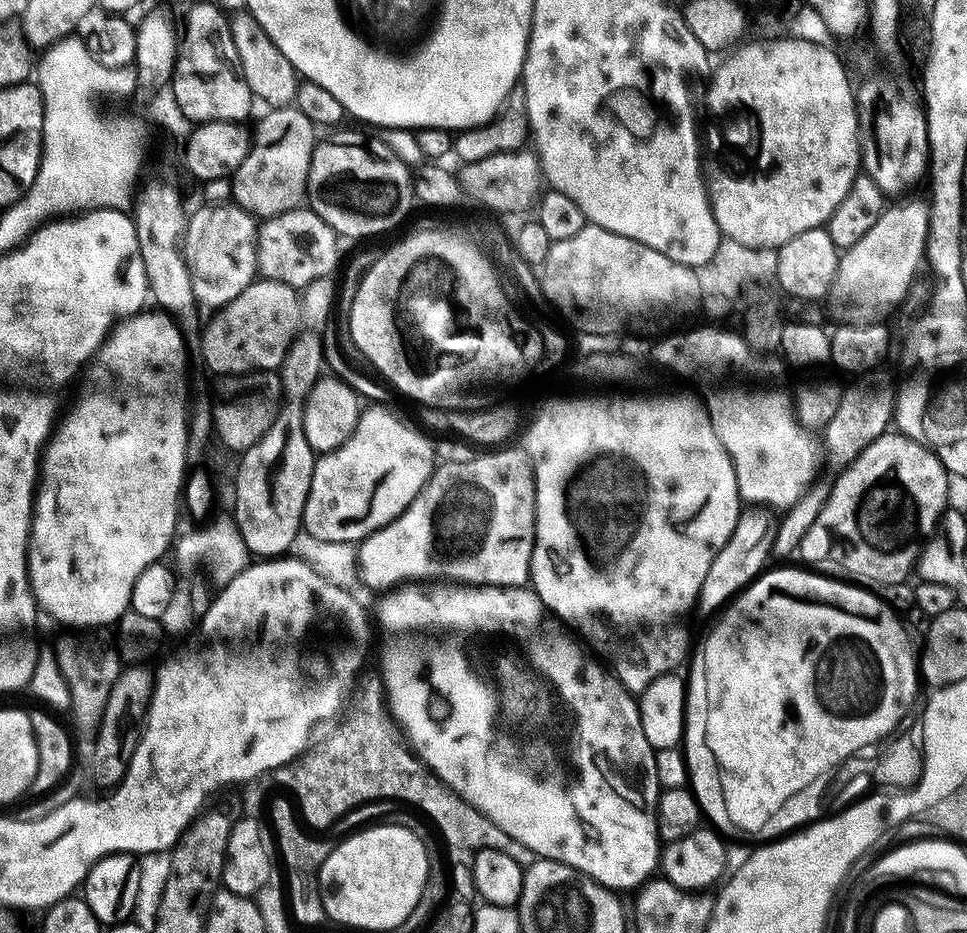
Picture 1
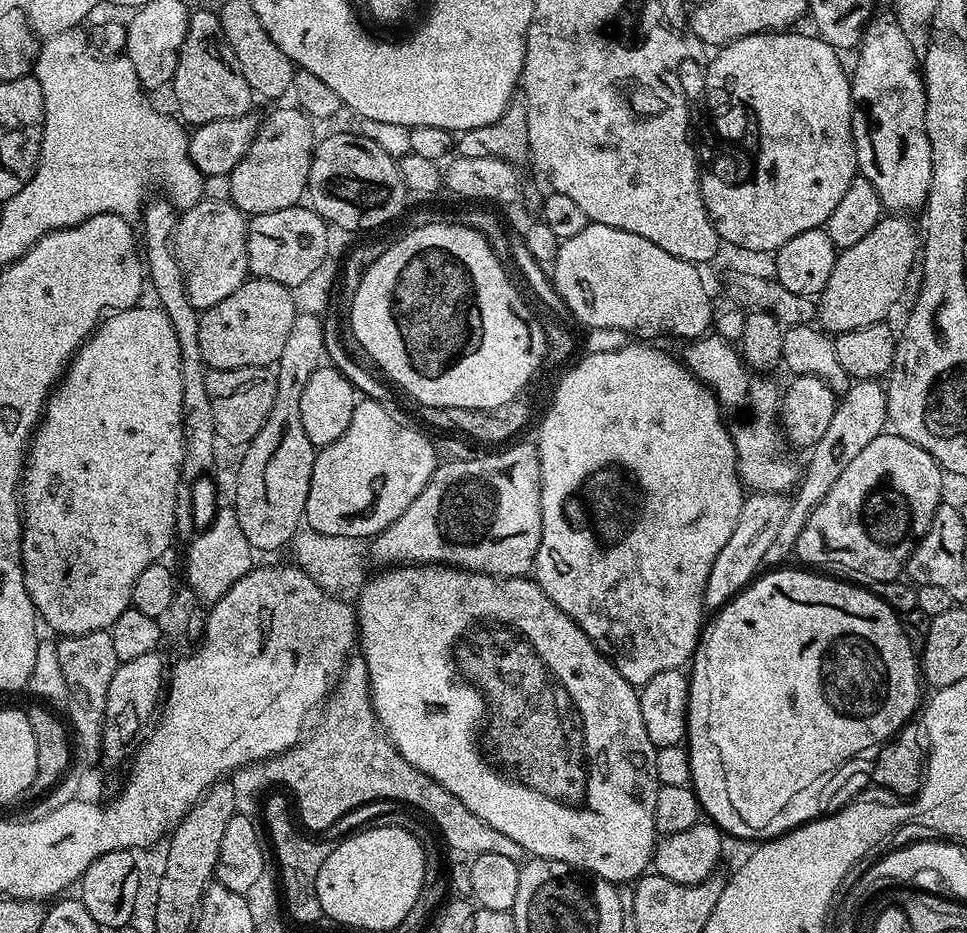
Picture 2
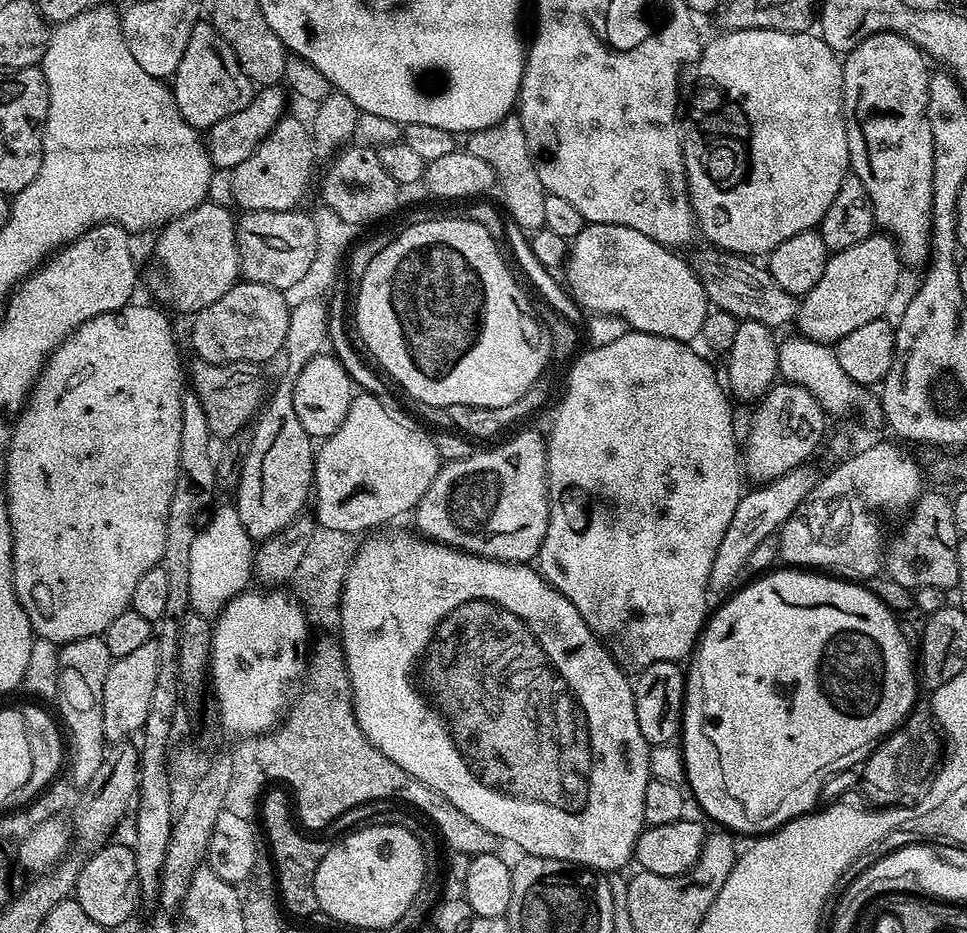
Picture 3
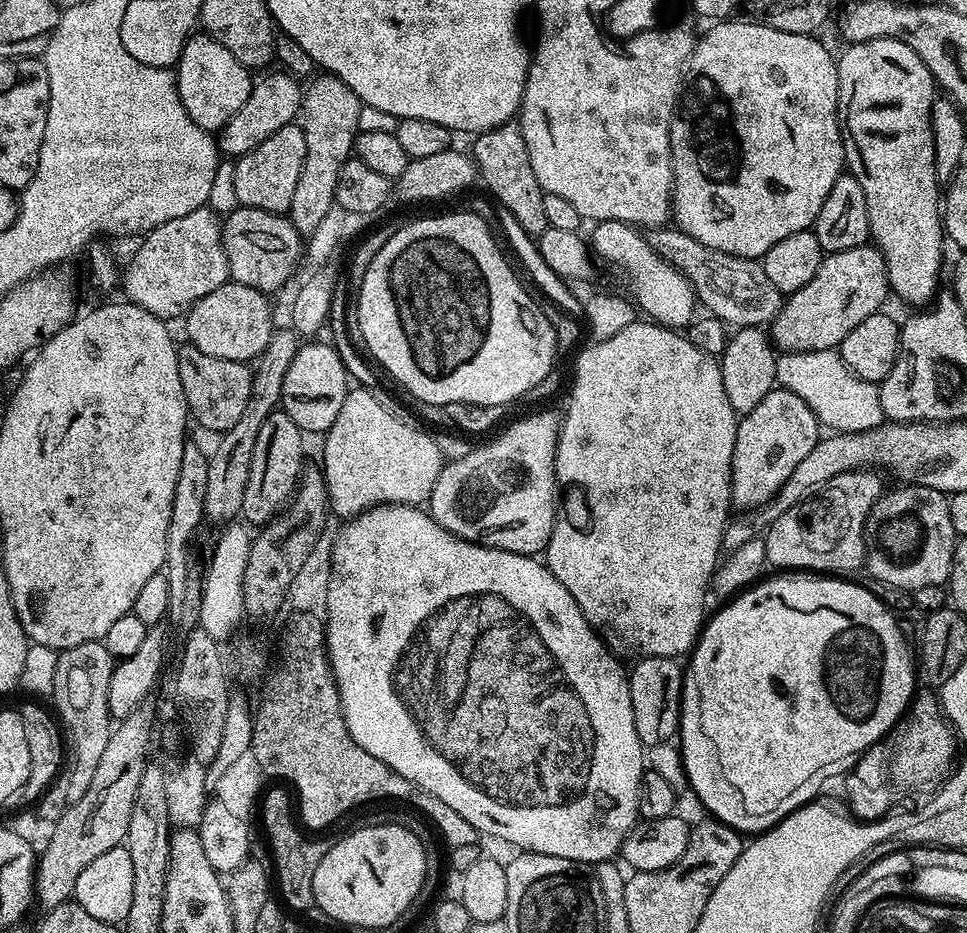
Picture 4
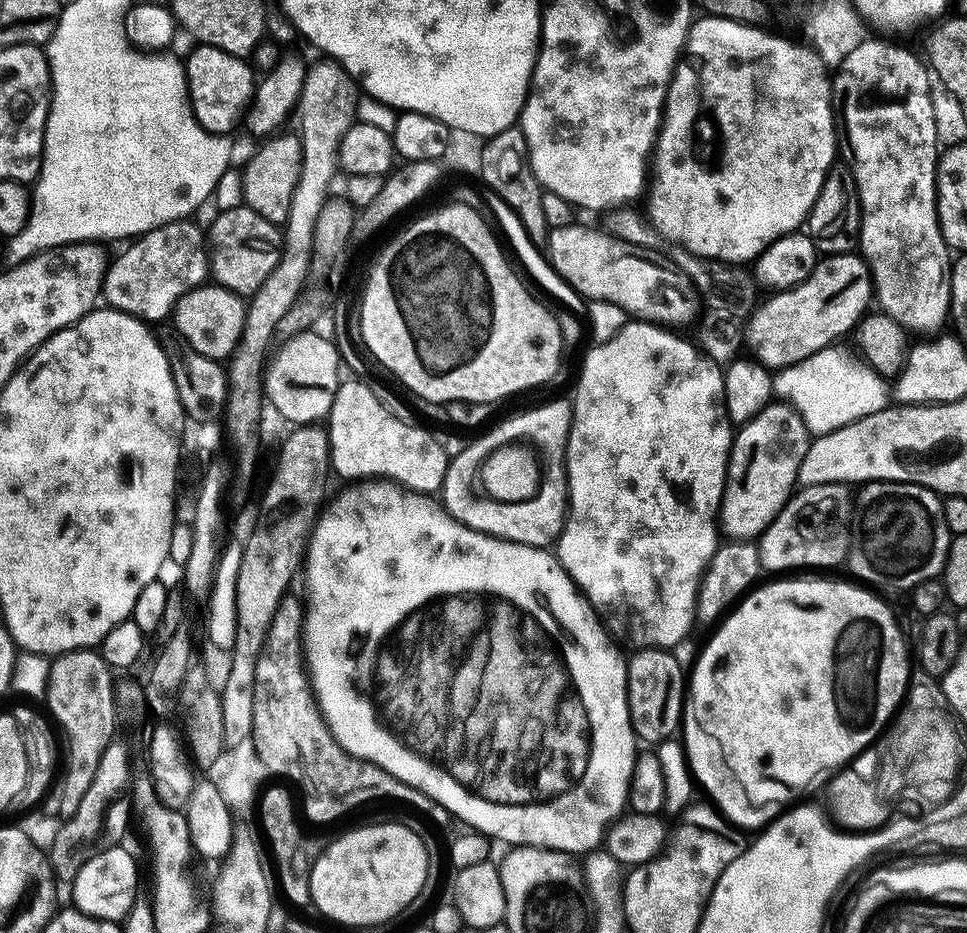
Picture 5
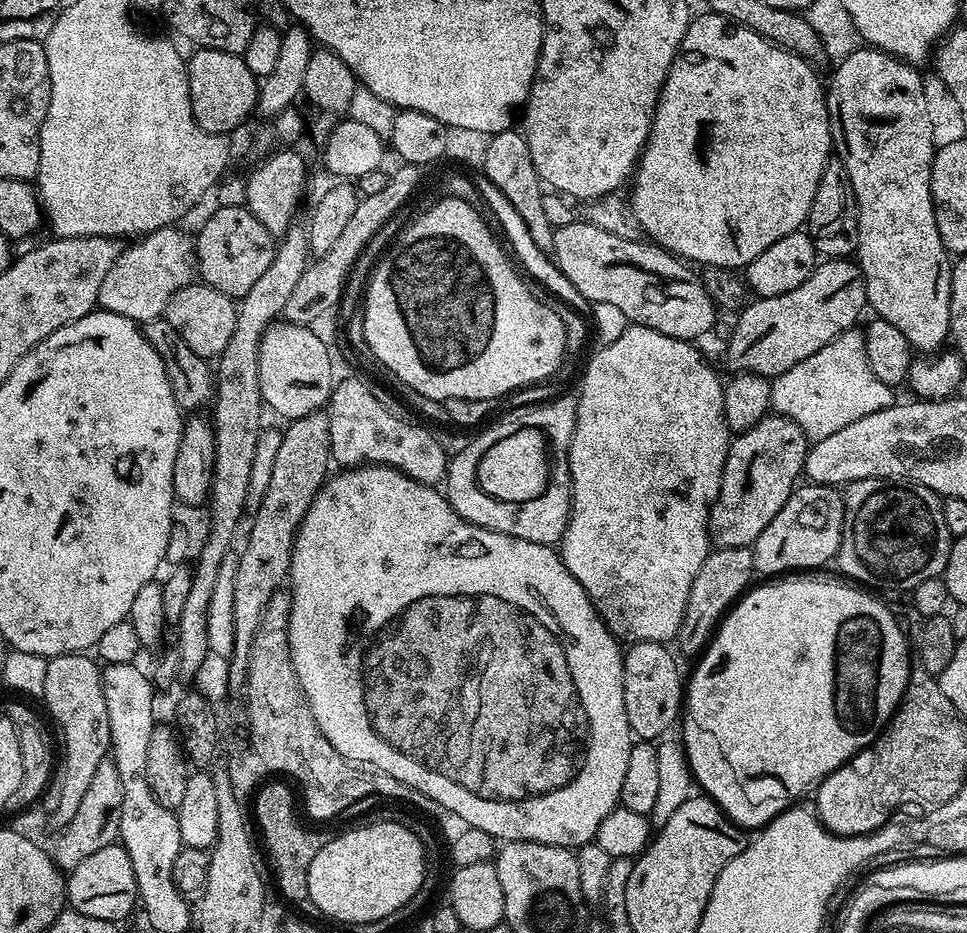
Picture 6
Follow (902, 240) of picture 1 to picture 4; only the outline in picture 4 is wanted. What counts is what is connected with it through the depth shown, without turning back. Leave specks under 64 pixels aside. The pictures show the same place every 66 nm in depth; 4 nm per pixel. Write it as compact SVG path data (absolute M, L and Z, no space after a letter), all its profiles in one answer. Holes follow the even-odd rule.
M866 243L854 250L827 253L818 266L818 274L783 301L780 313L770 325L770 339L781 353L839 349L842 338L862 318L881 311L885 307L884 299L889 296L886 262L879 248Z

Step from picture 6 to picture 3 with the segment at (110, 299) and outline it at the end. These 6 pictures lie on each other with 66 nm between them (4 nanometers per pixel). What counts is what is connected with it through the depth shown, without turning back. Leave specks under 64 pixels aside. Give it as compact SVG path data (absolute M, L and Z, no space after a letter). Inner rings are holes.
M205 202L159 229L156 260L164 271L164 292L178 311L198 313L210 302L218 302L238 282L237 217L230 213L227 207Z

